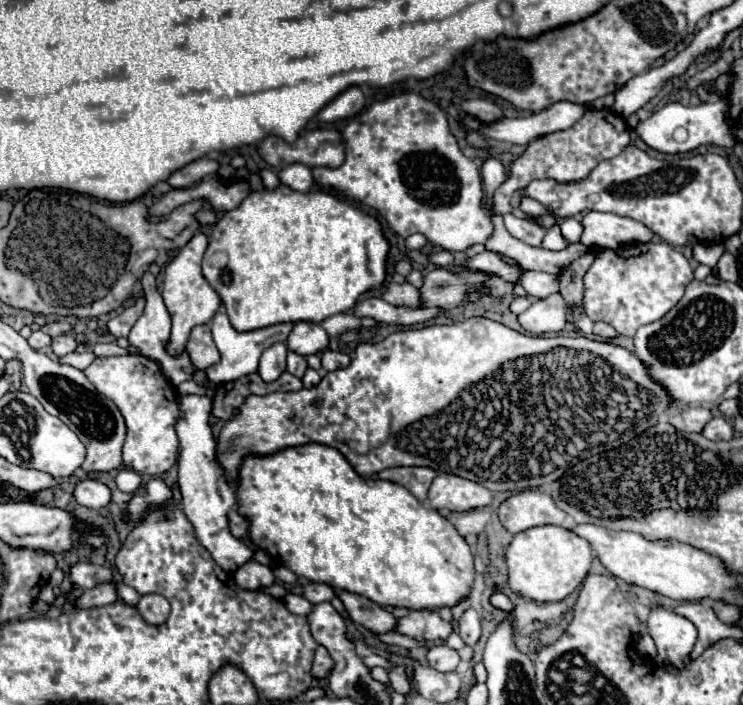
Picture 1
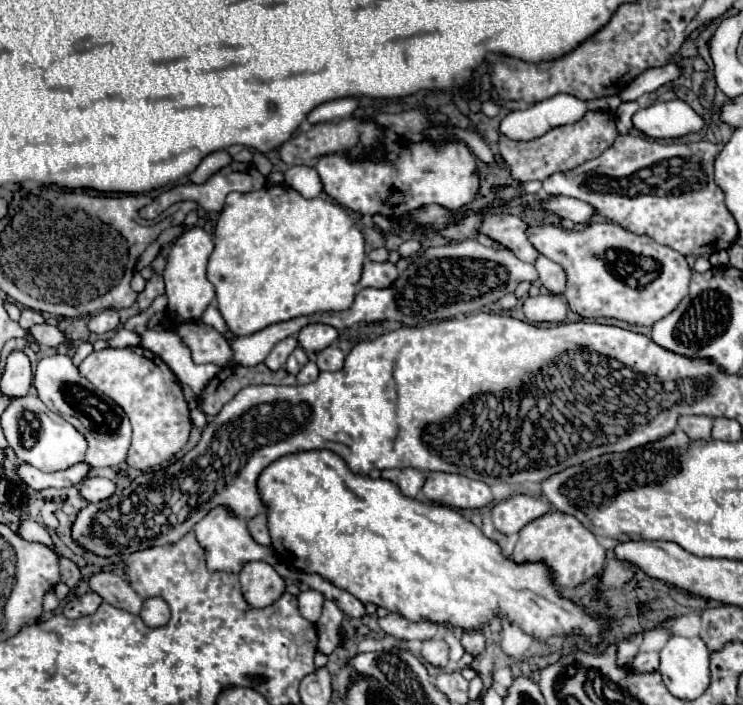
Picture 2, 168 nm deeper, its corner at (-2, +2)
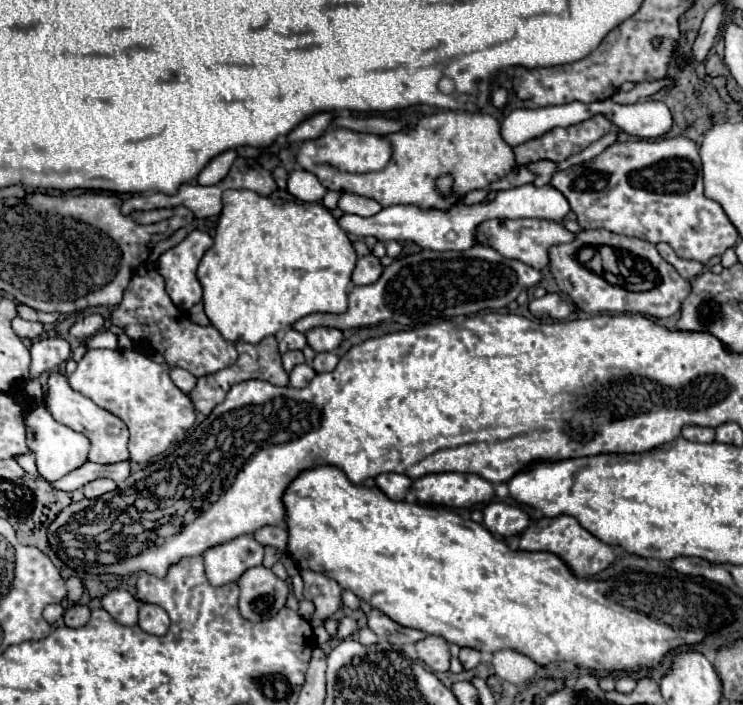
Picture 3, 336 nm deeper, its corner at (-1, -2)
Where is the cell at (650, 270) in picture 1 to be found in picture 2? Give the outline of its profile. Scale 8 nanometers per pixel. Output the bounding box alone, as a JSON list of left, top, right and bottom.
[527,222,691,326]

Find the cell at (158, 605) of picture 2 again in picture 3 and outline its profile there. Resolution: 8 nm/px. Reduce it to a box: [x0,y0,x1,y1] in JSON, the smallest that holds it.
[138,604,170,636]

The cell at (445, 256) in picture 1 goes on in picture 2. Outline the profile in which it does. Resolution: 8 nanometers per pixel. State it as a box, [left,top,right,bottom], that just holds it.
[398,239,422,258]

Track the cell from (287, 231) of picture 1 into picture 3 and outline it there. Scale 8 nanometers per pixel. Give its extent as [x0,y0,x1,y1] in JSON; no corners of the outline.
[196,190,356,344]

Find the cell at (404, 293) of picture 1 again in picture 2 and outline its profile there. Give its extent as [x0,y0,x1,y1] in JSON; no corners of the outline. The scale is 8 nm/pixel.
[359,262,399,288]

